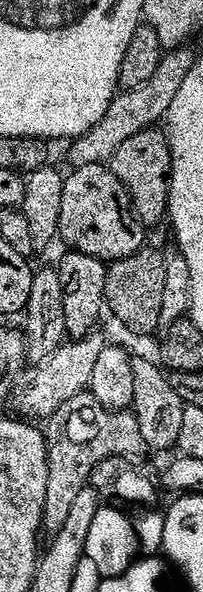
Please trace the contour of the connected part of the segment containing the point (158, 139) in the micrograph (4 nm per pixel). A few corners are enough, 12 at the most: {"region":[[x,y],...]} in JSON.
{"region":[[159,127],[138,130],[106,162],[132,215],[165,219],[172,155]]}

